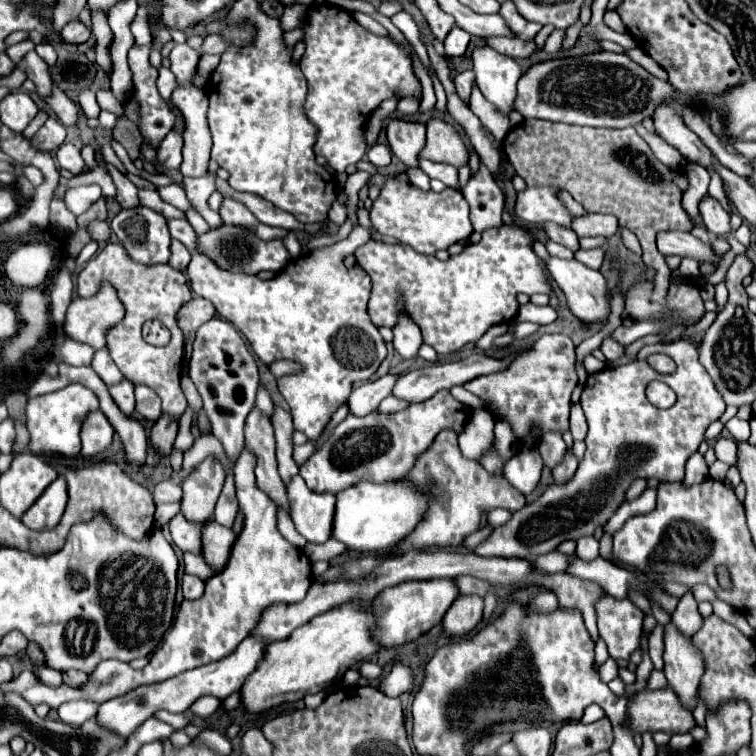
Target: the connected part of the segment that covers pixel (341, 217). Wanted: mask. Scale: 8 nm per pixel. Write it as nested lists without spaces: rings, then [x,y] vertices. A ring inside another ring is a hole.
[[[335,200],[333,206],[331,206],[331,210],[329,210],[329,220],[339,228],[339,226],[347,220],[347,208],[341,206],[341,204]]]

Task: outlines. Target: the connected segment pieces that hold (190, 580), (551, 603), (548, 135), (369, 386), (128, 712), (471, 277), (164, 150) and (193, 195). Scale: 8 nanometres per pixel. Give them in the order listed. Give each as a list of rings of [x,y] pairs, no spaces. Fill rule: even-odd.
[[[185,574],[183,580],[181,580],[181,588],[183,588],[183,596],[185,596],[185,598],[197,600],[197,598],[201,598],[201,592],[203,592],[203,588],[205,588],[205,582],[199,580],[197,576]]]
[[[544,592],[537,595],[532,603],[528,605],[528,609],[537,612],[551,612],[558,607],[557,597],[553,592]]]
[[[529,118],[515,126],[503,140],[503,152],[527,186],[555,186],[567,190],[587,212],[613,214],[641,242],[643,262],[655,270],[655,296],[665,298],[671,270],[657,252],[655,236],[663,230],[691,230],[693,220],[681,206],[681,190],[673,184],[671,170],[655,158],[635,128],[581,128]]]
[[[387,374],[387,376],[383,376],[383,378],[375,380],[375,382],[365,382],[365,384],[357,386],[353,390],[353,394],[349,396],[349,402],[347,402],[349,414],[353,414],[353,416],[367,416],[373,410],[377,410],[379,402],[385,396],[391,394],[391,388],[393,388],[395,380],[397,380],[397,376]]]
[[[247,636],[237,648],[235,652],[231,652],[229,656],[225,656],[223,660],[217,660],[213,664],[195,668],[195,670],[187,670],[171,680],[159,682],[159,684],[149,684],[149,686],[141,686],[133,692],[127,692],[125,696],[107,700],[99,706],[97,712],[97,720],[103,728],[119,734],[119,736],[131,736],[145,720],[153,718],[153,714],[157,710],[167,710],[173,714],[185,712],[199,696],[205,696],[203,692],[237,692],[241,688],[241,684],[257,670],[257,664],[263,660],[265,656],[265,648],[269,646],[267,640],[261,640],[259,636]]]
[[[500,226],[485,230],[477,244],[467,244],[461,254],[455,254],[447,262],[441,262],[435,256],[421,256],[401,242],[399,244],[367,242],[365,246],[357,248],[355,258],[357,264],[371,276],[373,284],[367,306],[369,318],[377,328],[381,326],[395,328],[399,314],[405,312],[421,328],[423,342],[435,348],[437,354],[457,352],[465,344],[477,342],[491,326],[513,320],[519,310],[517,294],[527,296],[549,294],[545,264],[541,262],[541,258],[537,258],[531,244],[533,244],[531,232],[525,232],[519,226]]]
[[[171,130],[169,136],[161,142],[157,150],[157,160],[165,168],[179,168],[181,166],[181,148],[183,148],[183,132]]]
[[[208,172],[203,178],[185,178],[185,194],[189,202],[197,208],[197,212],[205,218],[205,222],[213,226],[221,226],[221,218],[217,212],[213,212],[207,204],[209,196],[215,191],[216,172]]]

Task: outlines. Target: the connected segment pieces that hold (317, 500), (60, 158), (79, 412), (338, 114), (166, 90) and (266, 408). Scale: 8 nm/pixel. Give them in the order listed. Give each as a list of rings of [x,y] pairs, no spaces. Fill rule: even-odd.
[[[295,476],[287,484],[287,496],[291,502],[291,518],[295,522],[295,530],[309,542],[327,542],[333,528],[335,496],[309,492],[301,476]]]
[[[63,144],[59,150],[57,150],[57,162],[61,168],[67,168],[69,172],[73,172],[75,176],[81,174],[85,170],[85,162],[81,158],[81,152],[77,146],[73,144]]]
[[[69,384],[57,392],[43,394],[37,398],[31,398],[27,404],[27,430],[31,434],[31,452],[59,452],[63,456],[75,456],[81,450],[81,422],[85,418],[85,412],[99,410],[97,394],[93,394],[89,388],[81,384]]]
[[[329,2],[313,4],[307,10],[303,28],[305,54],[301,70],[307,78],[309,92],[303,104],[305,116],[317,128],[315,154],[323,156],[333,170],[345,172],[349,164],[363,158],[363,128],[373,110],[387,98],[415,96],[421,100],[421,82],[413,74],[409,54],[393,40],[371,34],[361,28],[353,16]]]
[[[159,68],[157,86],[159,86],[159,94],[161,97],[165,100],[169,100],[173,90],[175,90],[179,84],[177,84],[177,78],[171,74],[171,70]]]
[[[259,385],[255,406],[265,415],[271,417],[274,412],[274,405],[269,392],[264,385]]]

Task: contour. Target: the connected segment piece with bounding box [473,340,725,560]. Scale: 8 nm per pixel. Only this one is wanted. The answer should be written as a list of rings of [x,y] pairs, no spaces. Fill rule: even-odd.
[[[691,340],[643,346],[637,362],[591,374],[581,394],[581,406],[589,424],[585,438],[587,452],[573,474],[573,480],[551,484],[537,500],[513,512],[503,526],[495,528],[487,540],[473,548],[473,554],[485,558],[499,556],[531,560],[533,556],[553,552],[563,540],[591,536],[597,526],[605,526],[625,502],[625,492],[635,478],[681,482],[685,476],[685,462],[697,452],[707,426],[725,412],[721,394],[715,390],[713,380],[699,362],[699,346]],[[655,352],[663,352],[675,360],[675,374],[657,374],[645,362],[645,358]],[[651,380],[665,382],[677,394],[673,408],[659,410],[647,400],[645,388]]]

